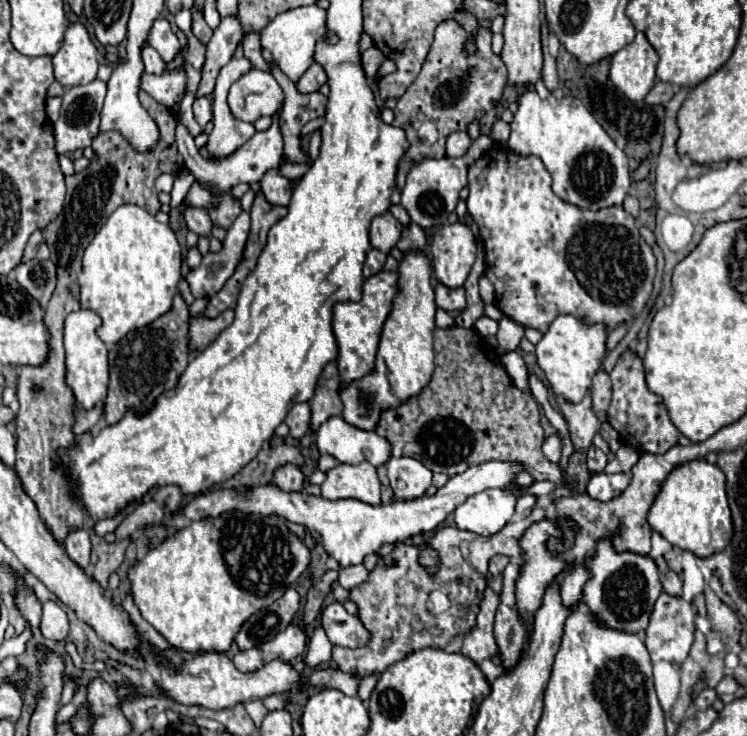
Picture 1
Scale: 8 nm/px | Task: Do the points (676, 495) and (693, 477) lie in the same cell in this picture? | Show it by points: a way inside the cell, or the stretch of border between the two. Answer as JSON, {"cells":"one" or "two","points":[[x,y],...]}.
{"cells":"one","points":[[690,492]]}

